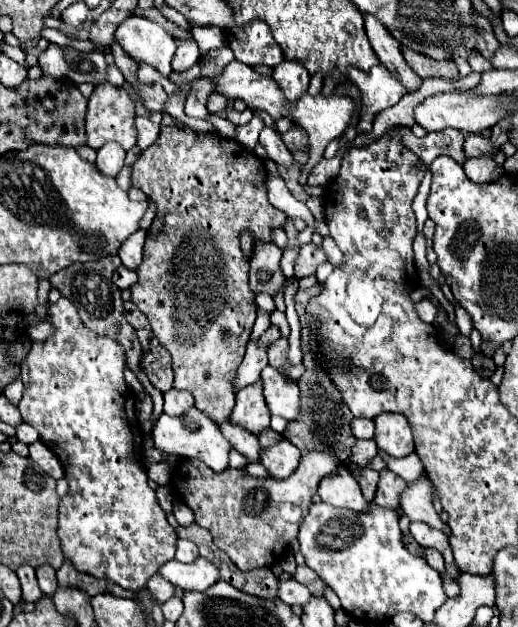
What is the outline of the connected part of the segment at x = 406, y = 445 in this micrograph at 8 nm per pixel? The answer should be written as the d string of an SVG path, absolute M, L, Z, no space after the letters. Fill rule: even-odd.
M379 414L375 418L375 442L379 450L401 458L413 452L413 434L403 414Z

